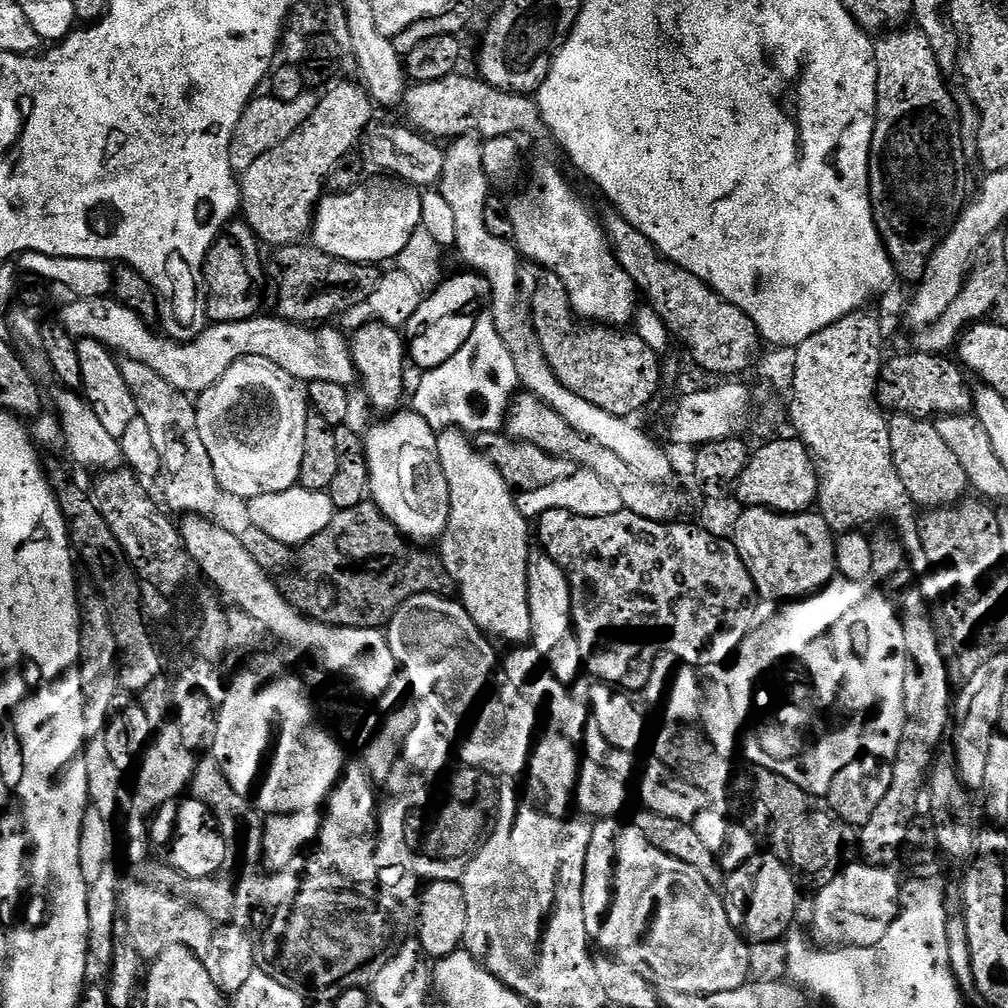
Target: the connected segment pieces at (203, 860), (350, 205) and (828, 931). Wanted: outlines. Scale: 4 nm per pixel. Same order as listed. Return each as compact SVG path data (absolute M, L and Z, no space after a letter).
M180 798L160 807L150 824L150 840L168 855L167 867L190 878L217 875L230 857L228 843L216 827L212 811L202 801L191 798Z
M403 182L394 184L372 184L363 192L360 186L351 190L340 190L331 196L325 195L316 206L316 218L312 222L310 240L328 256L342 258L359 264L383 265L383 260L395 261L402 254L410 236L421 225L422 195L415 187Z
M849 862L835 873L812 904L810 936L817 945L874 947L883 940L886 930L901 912L902 880L892 873L893 869L867 862L856 863Z

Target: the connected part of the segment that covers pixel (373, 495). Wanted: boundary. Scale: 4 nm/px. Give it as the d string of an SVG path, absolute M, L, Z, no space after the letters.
M405 410L397 411L387 418L381 419L384 420L381 424L376 424L369 432L365 431L363 433L366 462L370 466L370 486L368 487L370 500L371 503L377 504L377 506L380 507L384 516L387 516L388 520L394 522L396 528L399 529L404 536L407 536L409 540L413 542L428 542L424 540L433 540L433 542L436 542L443 537L446 526L448 525L448 519L450 518L450 486L448 485L446 474L442 468L442 462L438 458L438 442L436 441L438 432L430 427L427 422L413 410L404 411Z

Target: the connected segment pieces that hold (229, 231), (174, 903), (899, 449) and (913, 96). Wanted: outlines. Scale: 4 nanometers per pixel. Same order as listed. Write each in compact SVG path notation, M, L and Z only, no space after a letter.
M233 222L221 232L220 237L212 244L208 257L204 260L204 286L208 294L206 312L215 323L242 322L253 316L261 315L260 303L264 300L264 280L266 284L266 264L260 261L256 234L247 222Z
M155 883L132 884L123 889L119 897L122 917L129 923L131 937L135 937L138 952L145 961L151 962L163 948L171 944L180 944L184 948L203 958L210 950L210 938L214 931L214 921L194 904L188 903L181 896L165 892Z
M896 414L888 421L890 430L890 450L894 454L894 470L906 486L912 503L924 508L951 506L963 499L970 485L958 454L946 446L942 434L938 434L931 419L921 418L916 414Z
M918 26L888 30L875 41L878 86L876 87L876 125L870 150L870 202L876 228L884 239L884 249L896 267L901 281L919 282L932 251L954 226L964 209L964 139L958 100L948 89L946 73L940 69L930 38Z

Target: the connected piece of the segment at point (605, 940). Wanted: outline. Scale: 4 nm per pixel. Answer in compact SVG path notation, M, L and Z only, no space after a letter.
M604 818L599 821L592 829L590 838L590 850L586 854L586 870L584 871L584 889L582 890L582 906L584 907L584 917L586 918L586 930L588 931L589 941L594 942L600 947L601 953L613 956L623 964L628 964L642 978L646 978L650 984L666 992L681 992L682 994L718 994L726 990L738 990L743 984L749 983L750 977L750 954L749 945L737 934L734 926L730 926L730 918L726 918L724 901L721 893L694 870L684 860L670 858L662 850L654 850L650 842L646 842L642 830L629 826L627 823L619 824L621 821L616 818Z

